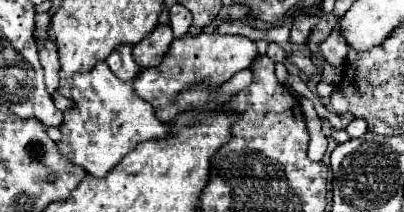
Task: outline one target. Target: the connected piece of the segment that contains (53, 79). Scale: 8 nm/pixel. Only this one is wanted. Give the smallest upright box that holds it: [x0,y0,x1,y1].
[38,37,60,95]

